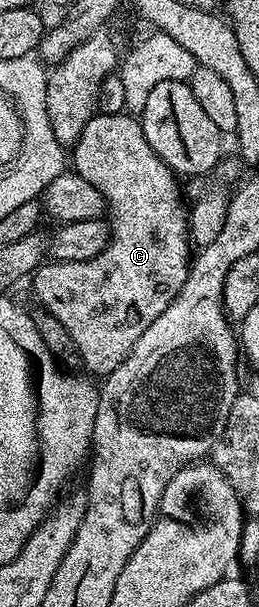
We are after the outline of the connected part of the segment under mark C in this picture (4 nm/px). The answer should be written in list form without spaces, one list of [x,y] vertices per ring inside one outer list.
[[[123,112],[114,115],[97,113],[92,120],[88,120],[88,124],[84,124],[84,132],[80,132],[80,140],[76,140],[72,147],[72,170],[73,173],[84,176],[84,180],[88,180],[88,184],[92,184],[92,188],[96,188],[105,196],[110,223],[110,243],[104,248],[104,252],[100,252],[100,256],[92,256],[92,260],[80,260],[79,262],[51,261],[49,264],[39,266],[32,275],[32,283],[34,282],[34,294],[38,297],[39,304],[46,309],[43,311],[48,312],[49,317],[60,320],[60,324],[64,324],[64,328],[68,328],[68,336],[72,336],[74,347],[78,349],[81,365],[83,367],[86,365],[91,370],[91,372],[89,371],[91,375],[105,376],[116,368],[120,368],[120,364],[124,364],[124,360],[132,352],[136,340],[140,340],[140,336],[144,336],[144,332],[148,332],[148,324],[152,324],[152,320],[156,320],[156,316],[164,313],[168,304],[178,300],[178,294],[181,290],[187,289],[192,269],[192,254],[190,258],[192,243],[188,229],[188,210],[186,206],[185,208],[182,207],[182,194],[178,191],[179,179],[174,171],[168,168],[168,164],[164,164],[164,160],[160,160],[160,156],[156,156],[156,152],[152,152],[152,148],[142,131],[141,121],[129,113]]]

